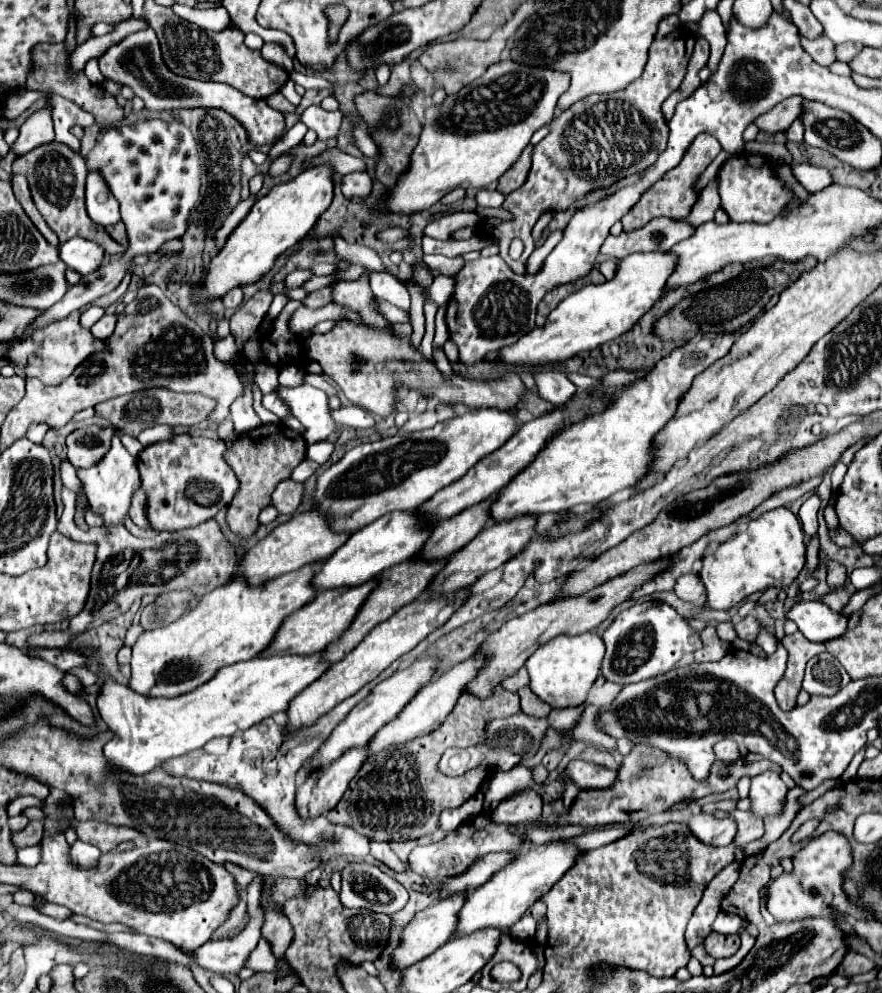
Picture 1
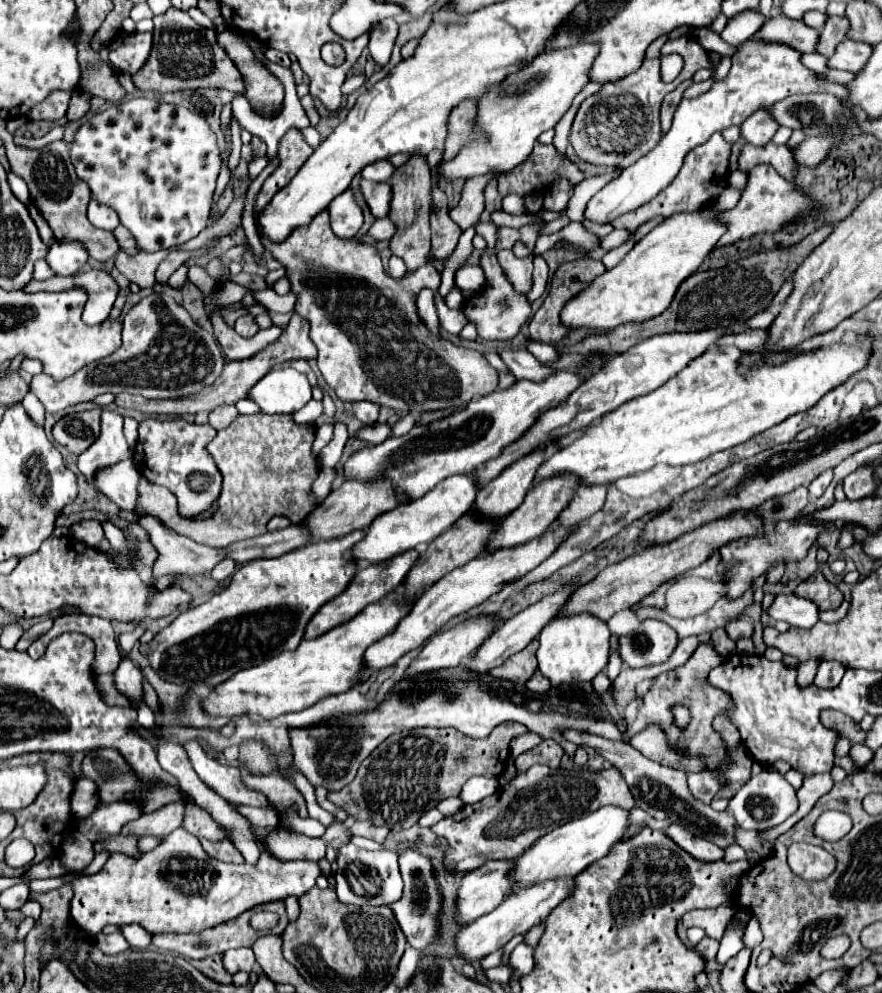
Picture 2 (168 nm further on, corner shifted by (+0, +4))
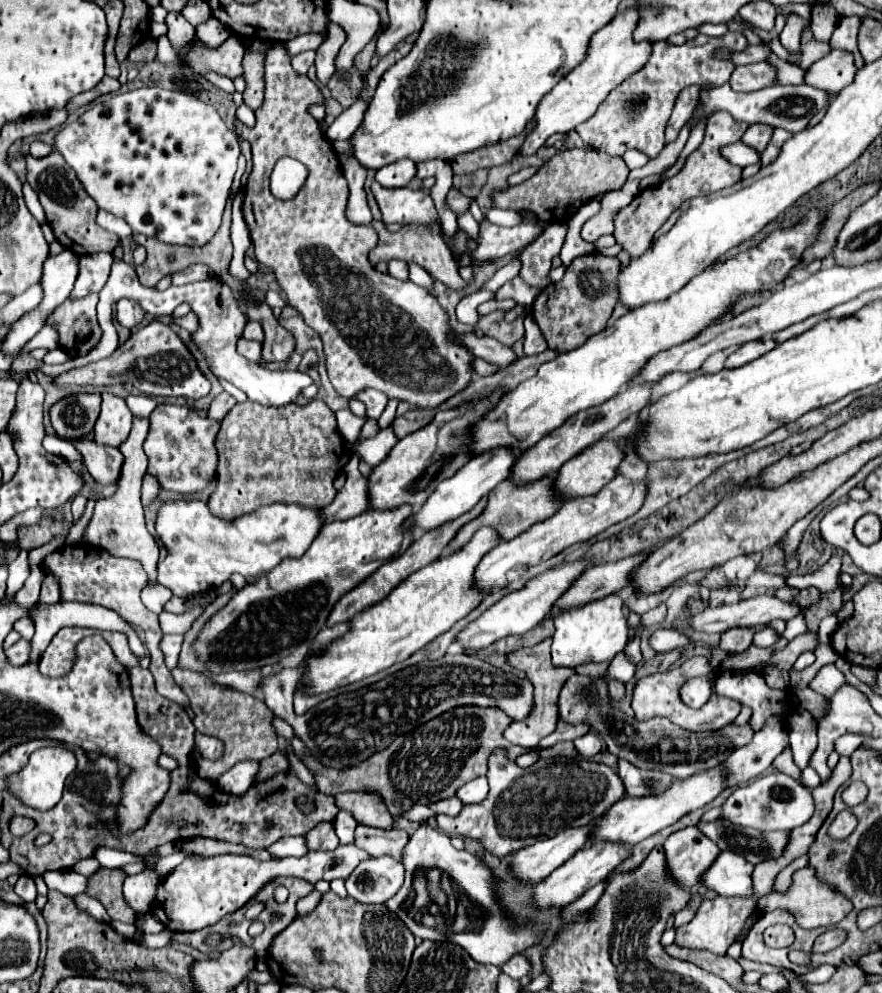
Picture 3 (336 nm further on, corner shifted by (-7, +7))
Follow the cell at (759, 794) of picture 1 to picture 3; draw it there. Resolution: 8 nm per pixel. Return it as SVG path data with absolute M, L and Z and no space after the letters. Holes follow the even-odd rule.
M784 773L762 775L746 785L740 785L732 795L722 803L720 819L730 821L732 825L752 827L756 831L792 831L804 825L814 815L814 801L806 787L796 783Z

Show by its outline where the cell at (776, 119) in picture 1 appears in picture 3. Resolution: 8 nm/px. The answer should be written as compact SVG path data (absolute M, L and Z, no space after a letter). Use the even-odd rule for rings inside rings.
M750 125L742 137L742 143L750 145L754 151L762 153L772 137L772 129L768 125Z

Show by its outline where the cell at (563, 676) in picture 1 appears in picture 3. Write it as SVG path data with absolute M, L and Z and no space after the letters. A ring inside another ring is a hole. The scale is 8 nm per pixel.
M614 593L604 599L580 607L564 609L556 619L556 633L552 643L552 661L558 667L578 667L582 663L612 661L628 643L628 613L624 613L624 601Z

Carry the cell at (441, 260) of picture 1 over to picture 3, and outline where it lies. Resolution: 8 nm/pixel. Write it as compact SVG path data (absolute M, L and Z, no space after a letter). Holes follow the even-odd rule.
M274 43L266 51L266 99L260 109L256 109L256 125L246 127L236 121L236 135L240 141L252 145L252 173L248 175L244 187L244 221L250 229L252 245L258 263L270 267L282 291L288 297L290 307L294 307L304 321L318 331L324 343L326 369L334 389L344 397L354 397L364 389L378 389L386 397L396 397L408 401L414 407L432 409L466 389L472 381L472 359L458 341L446 341L446 333L452 333L448 325L448 315L438 305L438 301L422 287L412 281L398 281L388 273L378 273L368 261L370 249L378 243L378 235L372 225L356 225L346 217L348 203L348 183L342 175L338 155L330 139L320 129L318 121L308 113L310 105L322 105L324 95L318 85L306 75L298 75L290 65L290 55L282 43ZM280 157L292 157L310 169L306 185L290 201L278 201L270 193L270 173Z

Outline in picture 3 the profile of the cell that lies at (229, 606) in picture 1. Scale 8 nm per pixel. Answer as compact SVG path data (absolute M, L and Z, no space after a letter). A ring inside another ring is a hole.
M400 505L386 511L370 507L352 519L326 523L322 533L314 539L314 545L306 551L306 557L300 557L298 561L282 561L274 573L254 579L206 623L194 643L200 659L208 661L206 671L248 671L274 665L302 643L312 643L326 623L334 603L344 593L412 545L414 529L406 525L410 515L412 505Z

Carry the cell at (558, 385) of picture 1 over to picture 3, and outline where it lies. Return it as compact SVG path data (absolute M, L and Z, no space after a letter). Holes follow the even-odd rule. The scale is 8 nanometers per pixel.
M464 333L464 335L458 335L458 343L464 345L474 357L486 359L488 363L494 363L498 367L504 367L516 361L516 353L512 351L512 347L502 345L492 337L476 337L474 333Z

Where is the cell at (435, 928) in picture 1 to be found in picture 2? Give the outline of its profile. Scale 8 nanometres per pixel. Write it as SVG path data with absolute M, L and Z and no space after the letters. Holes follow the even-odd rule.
M505 860L487 862L461 878L455 900L455 920L459 926L475 922L501 904L501 900L511 892L511 882L507 880L511 864L513 862Z

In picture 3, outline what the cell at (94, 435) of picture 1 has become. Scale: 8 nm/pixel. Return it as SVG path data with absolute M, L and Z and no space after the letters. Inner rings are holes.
M74 393L66 395L50 407L50 421L60 437L84 437L92 433L98 419L100 393ZM64 425L74 425L64 427Z

